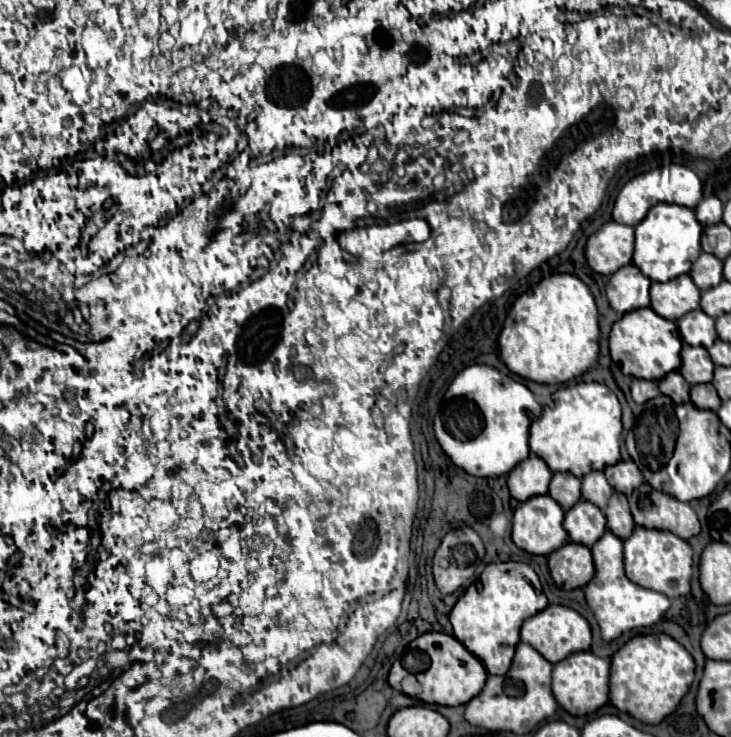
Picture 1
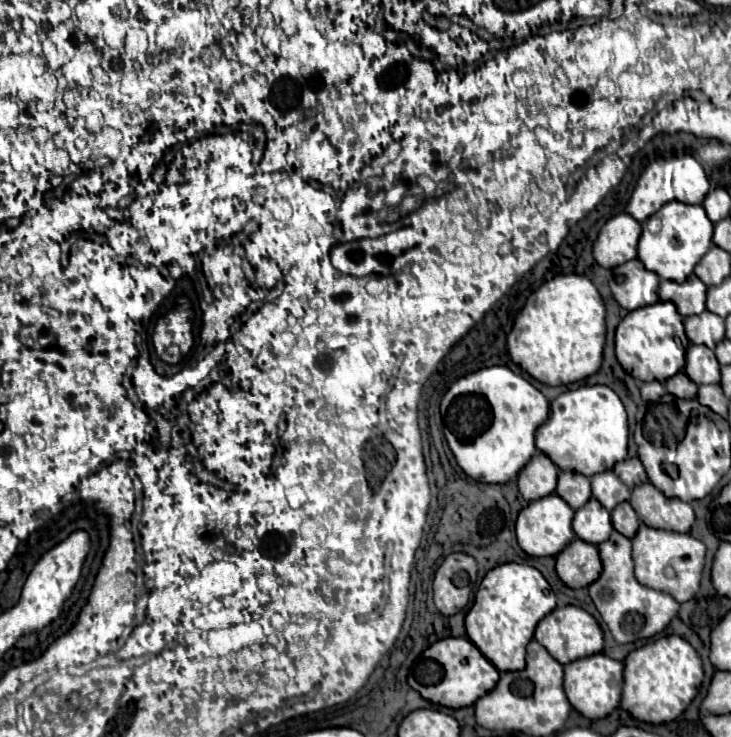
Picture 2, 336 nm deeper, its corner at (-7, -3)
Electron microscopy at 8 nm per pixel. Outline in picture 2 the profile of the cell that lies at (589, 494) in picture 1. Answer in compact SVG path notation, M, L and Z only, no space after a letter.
M612 470L600 472L590 480L592 480L592 496L600 500L600 504L604 504L604 508L608 510L630 498L628 486Z

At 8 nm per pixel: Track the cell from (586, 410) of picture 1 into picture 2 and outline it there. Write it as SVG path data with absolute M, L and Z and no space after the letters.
M580 386L550 404L550 418L536 430L536 446L560 468L594 476L612 470L628 452L628 422L622 400L608 386Z

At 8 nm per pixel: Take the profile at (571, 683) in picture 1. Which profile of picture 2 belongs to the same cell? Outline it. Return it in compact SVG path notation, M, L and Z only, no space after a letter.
M592 654L574 660L564 666L564 690L570 704L586 718L598 720L606 718L620 704L622 692L622 662L608 658L606 654Z

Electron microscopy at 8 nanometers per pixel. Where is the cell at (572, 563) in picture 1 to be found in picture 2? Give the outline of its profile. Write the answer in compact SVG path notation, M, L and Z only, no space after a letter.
M580 538L572 540L556 556L556 572L568 588L590 586L602 572L598 548Z

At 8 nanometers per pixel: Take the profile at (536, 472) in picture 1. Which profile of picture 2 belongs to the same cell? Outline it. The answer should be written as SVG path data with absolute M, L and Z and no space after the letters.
M538 452L532 456L532 460L522 468L518 476L520 494L528 502L544 498L556 490L556 478L558 478L556 464L552 464L548 456Z

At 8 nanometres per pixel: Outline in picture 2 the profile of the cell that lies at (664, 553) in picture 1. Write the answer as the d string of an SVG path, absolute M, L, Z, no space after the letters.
M642 524L636 536L632 538L632 558L634 558L636 580L648 588L670 594L680 604L690 600L700 590L704 554L706 554L704 542L700 542L690 534L656 530Z

